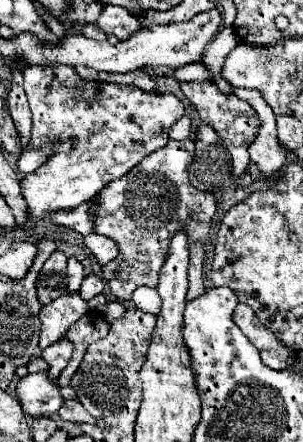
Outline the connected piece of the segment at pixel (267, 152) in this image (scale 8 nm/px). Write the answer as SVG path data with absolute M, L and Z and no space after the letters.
M236 88L234 94L240 100L246 100L258 114L260 118L260 132L254 138L254 142L248 146L248 154L252 162L258 164L260 172L268 178L272 178L276 172L284 168L286 162L286 150L280 146L276 140L276 120L270 110L270 106L264 102L262 94L258 90L246 90L246 88Z

